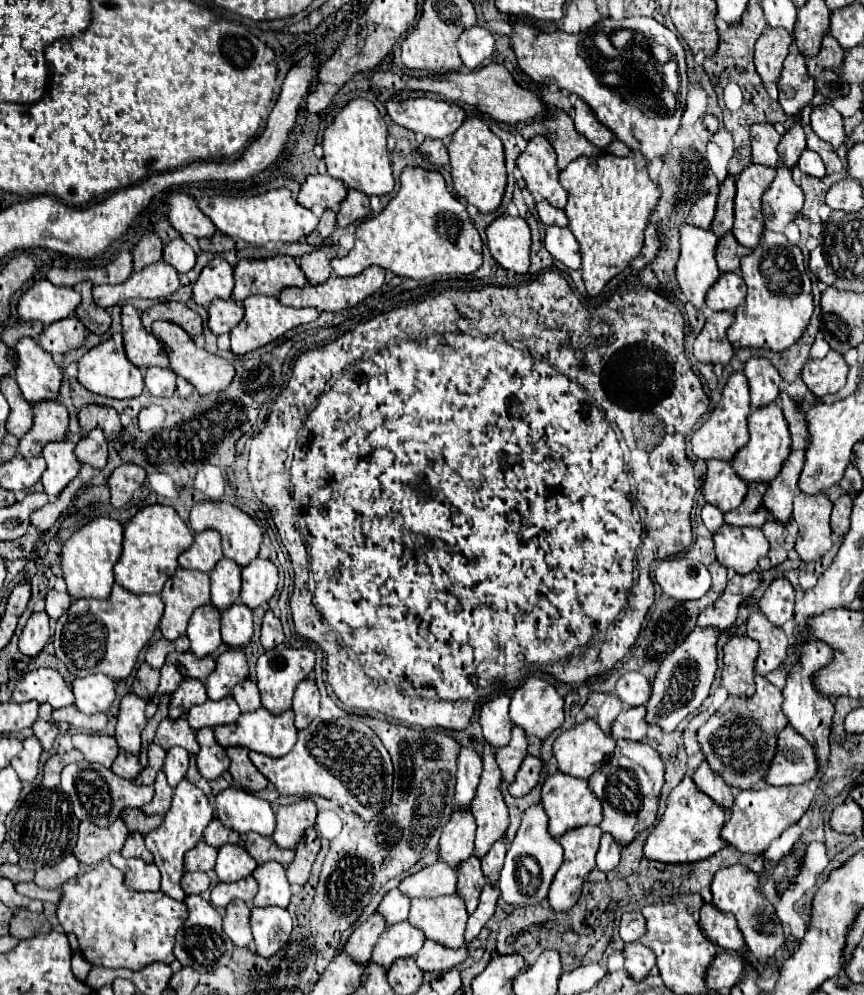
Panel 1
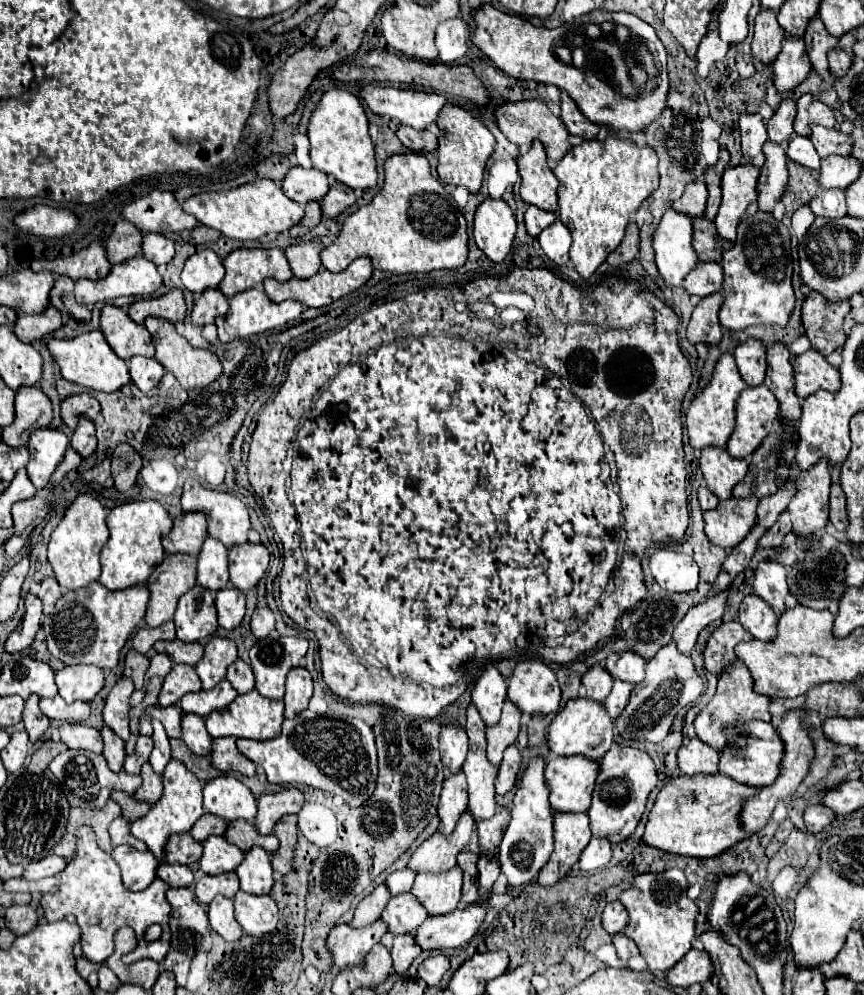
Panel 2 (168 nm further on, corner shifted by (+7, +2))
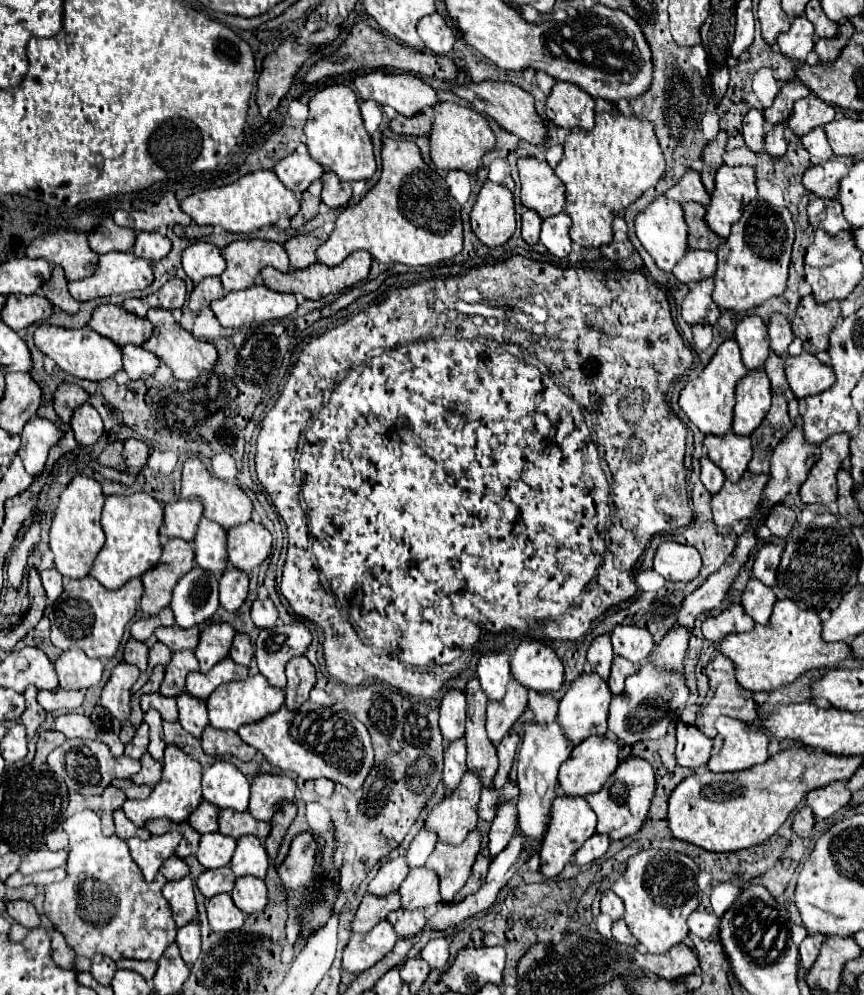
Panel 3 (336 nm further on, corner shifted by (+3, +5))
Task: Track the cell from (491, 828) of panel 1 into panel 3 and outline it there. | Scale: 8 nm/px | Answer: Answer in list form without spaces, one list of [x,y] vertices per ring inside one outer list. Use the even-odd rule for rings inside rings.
[[[473,677],[467,683],[465,695],[467,695],[467,731],[465,731],[467,767],[471,769],[471,773],[475,773],[475,777],[479,777],[483,787],[491,787],[499,767],[499,759],[495,745],[487,739],[485,733],[487,697],[479,687],[477,677]]]

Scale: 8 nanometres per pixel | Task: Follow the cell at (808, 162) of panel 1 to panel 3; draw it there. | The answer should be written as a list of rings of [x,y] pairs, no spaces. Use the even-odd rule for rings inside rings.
[[[817,127],[817,129],[813,129],[811,133],[807,133],[805,137],[801,137],[801,143],[803,143],[803,147],[805,147],[813,157],[817,157],[817,159],[821,159],[821,161],[831,159],[831,155],[833,155],[833,151],[831,151],[831,147],[829,147],[829,143],[827,143],[827,137],[825,137],[825,133],[823,133],[823,127]]]

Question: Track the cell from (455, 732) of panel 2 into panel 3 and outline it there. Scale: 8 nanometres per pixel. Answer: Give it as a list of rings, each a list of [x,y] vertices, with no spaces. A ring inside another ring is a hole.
[[[449,691],[439,705],[439,729],[445,741],[457,741],[465,735],[465,695],[461,691]]]

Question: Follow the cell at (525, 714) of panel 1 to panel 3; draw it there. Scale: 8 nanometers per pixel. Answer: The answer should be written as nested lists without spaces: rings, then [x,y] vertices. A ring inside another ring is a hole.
[[[523,641],[511,659],[511,673],[519,685],[537,693],[559,691],[565,681],[561,661],[543,641]]]

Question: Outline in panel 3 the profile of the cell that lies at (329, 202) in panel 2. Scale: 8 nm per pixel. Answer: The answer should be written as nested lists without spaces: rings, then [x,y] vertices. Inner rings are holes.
[[[327,171],[323,175],[323,193],[321,193],[321,201],[331,207],[331,209],[339,209],[339,207],[345,207],[349,203],[349,199],[353,197],[353,191],[351,191],[351,183],[347,181],[341,181],[335,173]]]

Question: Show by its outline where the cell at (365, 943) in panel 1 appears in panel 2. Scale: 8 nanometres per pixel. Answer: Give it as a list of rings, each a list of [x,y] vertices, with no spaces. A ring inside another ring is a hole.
[[[385,882],[379,884],[369,896],[365,896],[359,902],[359,906],[355,910],[355,918],[353,918],[351,924],[355,924],[355,928],[373,924],[381,916],[381,912],[383,912],[383,908],[385,908],[385,904],[387,904],[389,898],[391,898],[391,892],[389,892],[387,884]]]

